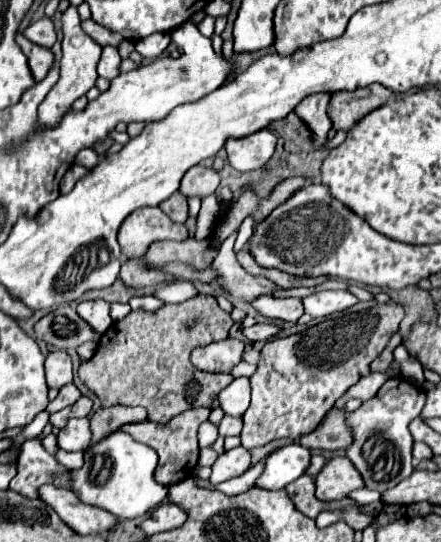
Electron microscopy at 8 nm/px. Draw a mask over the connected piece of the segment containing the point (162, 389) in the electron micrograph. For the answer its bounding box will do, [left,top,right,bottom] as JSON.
[79,294,233,422]

